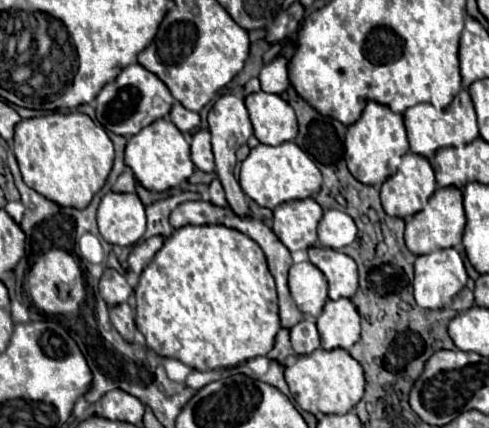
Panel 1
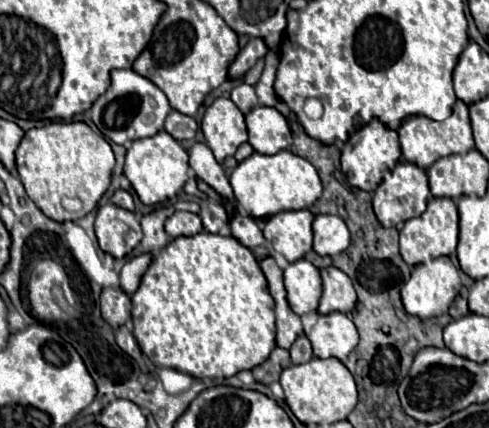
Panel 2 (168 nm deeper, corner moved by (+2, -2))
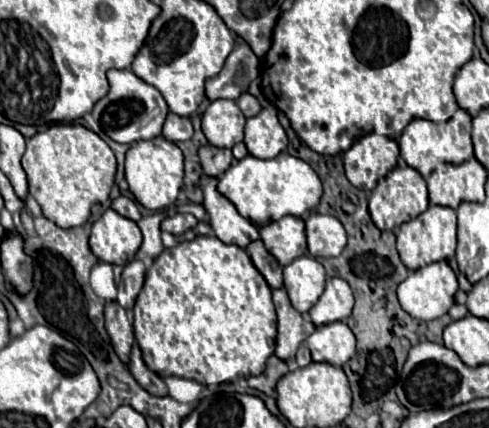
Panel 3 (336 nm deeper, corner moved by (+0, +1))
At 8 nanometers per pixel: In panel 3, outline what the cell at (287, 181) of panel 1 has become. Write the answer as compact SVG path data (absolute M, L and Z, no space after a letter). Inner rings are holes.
M280 153L278 157L266 161L246 155L230 165L230 169L220 177L216 191L230 199L242 217L262 227L270 221L282 219L284 215L304 217L310 213L322 197L322 183L306 161L288 153Z

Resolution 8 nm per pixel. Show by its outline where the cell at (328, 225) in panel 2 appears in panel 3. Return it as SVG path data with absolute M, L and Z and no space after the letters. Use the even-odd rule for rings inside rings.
M310 213L306 221L308 253L312 257L338 257L346 247L346 231L342 223L332 215Z

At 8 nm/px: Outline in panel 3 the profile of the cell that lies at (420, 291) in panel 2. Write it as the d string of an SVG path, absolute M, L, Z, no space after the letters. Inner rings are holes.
M446 261L430 263L422 269L412 271L400 285L398 285L398 301L402 309L412 315L418 321L432 321L448 313L448 309L454 305L454 293L458 291L458 281L454 271Z

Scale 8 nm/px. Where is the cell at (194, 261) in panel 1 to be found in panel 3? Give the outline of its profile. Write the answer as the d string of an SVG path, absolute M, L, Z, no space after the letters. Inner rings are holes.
M208 235L182 241L172 249L164 249L146 271L146 283L134 305L134 335L144 363L162 379L172 375L202 385L218 385L236 377L260 375L276 345L272 291L242 247L226 245Z

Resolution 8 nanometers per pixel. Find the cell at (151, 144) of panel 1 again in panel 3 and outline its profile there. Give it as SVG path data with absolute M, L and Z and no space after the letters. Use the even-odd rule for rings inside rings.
M154 137L150 141L134 143L126 153L126 181L134 199L150 211L160 211L172 205L178 199L184 179L182 161L184 161L182 151L172 141L166 141L164 137Z

